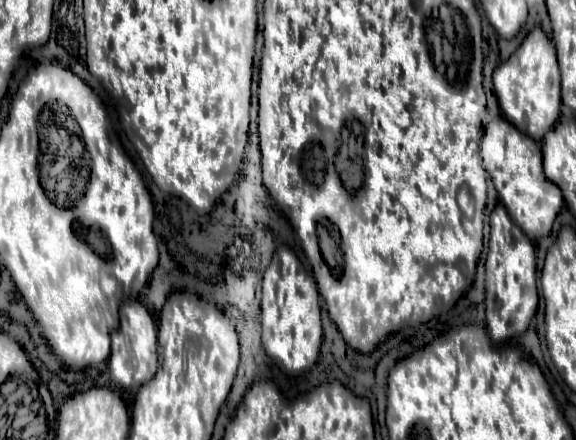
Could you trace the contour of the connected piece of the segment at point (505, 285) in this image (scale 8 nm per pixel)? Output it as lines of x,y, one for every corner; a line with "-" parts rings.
502,203
490,215
490,247
486,259
486,327
492,341
522,335
538,307
536,253
528,235
512,223

